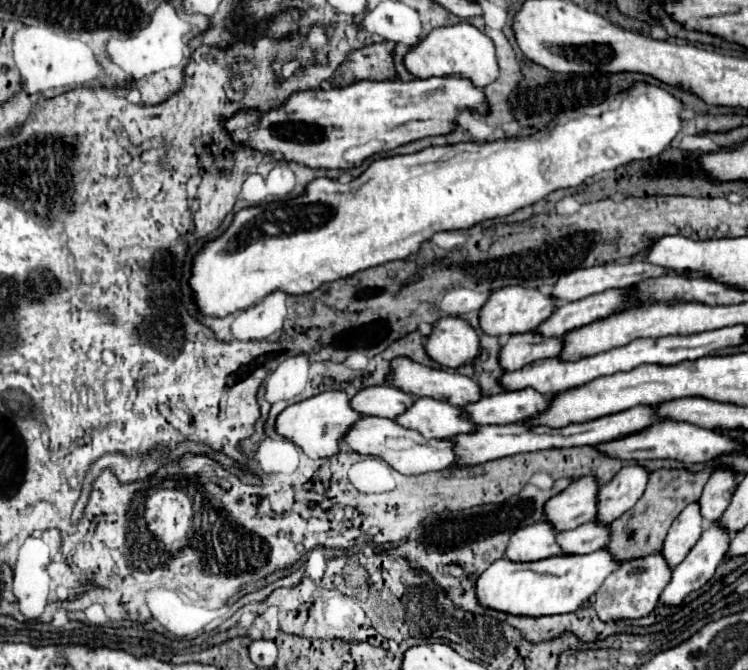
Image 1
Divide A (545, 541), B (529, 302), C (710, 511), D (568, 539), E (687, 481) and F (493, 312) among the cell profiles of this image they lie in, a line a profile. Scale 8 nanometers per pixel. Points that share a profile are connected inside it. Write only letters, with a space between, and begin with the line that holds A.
A
B F
C
D
E

